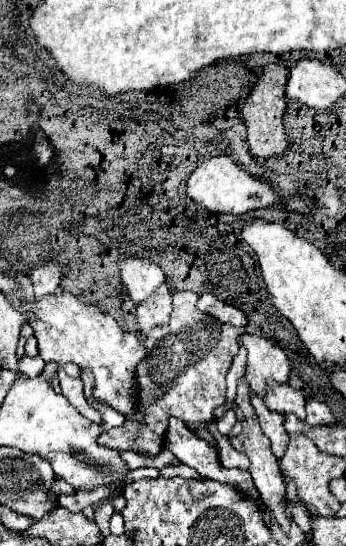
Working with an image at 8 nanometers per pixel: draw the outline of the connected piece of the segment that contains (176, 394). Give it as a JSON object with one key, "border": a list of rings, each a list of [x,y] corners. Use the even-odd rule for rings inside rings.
{"border":[[[192,291],[174,293],[174,311],[168,325],[156,327],[144,341],[146,357],[136,367],[138,405],[142,421],[126,419],[118,429],[100,433],[98,443],[116,451],[146,451],[158,455],[164,445],[168,419],[176,417],[184,423],[212,421],[212,411],[226,401],[226,373],[238,353],[240,327],[218,323],[212,315],[196,309],[198,295]]]}

